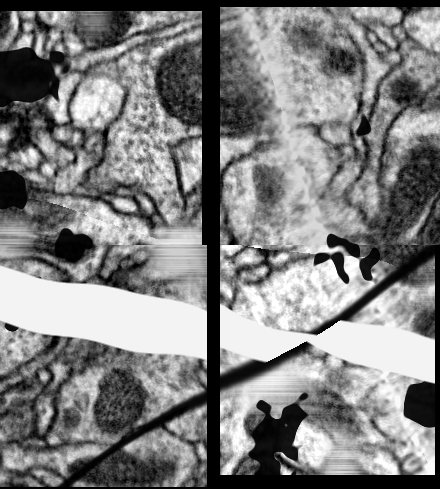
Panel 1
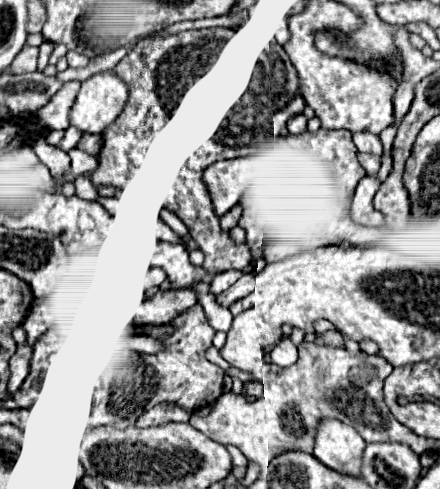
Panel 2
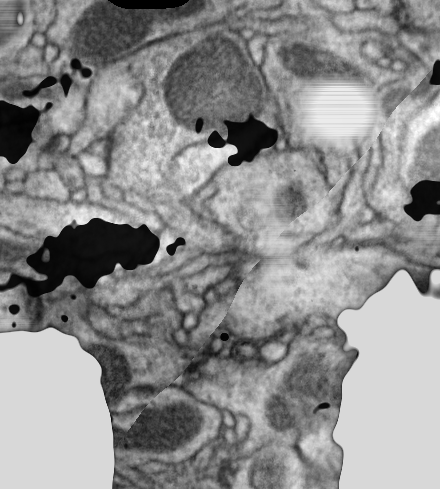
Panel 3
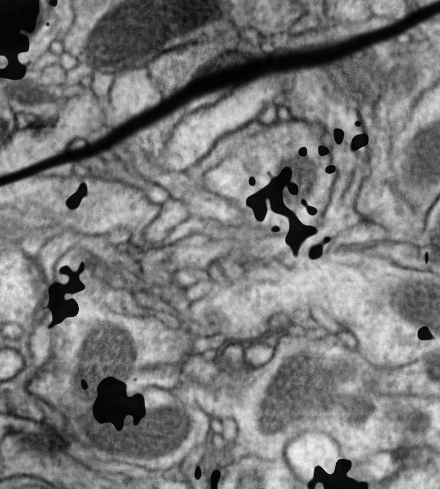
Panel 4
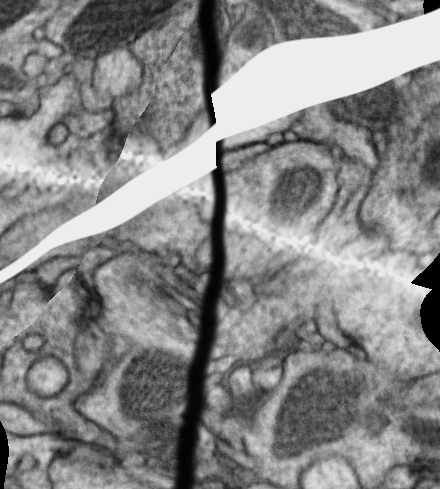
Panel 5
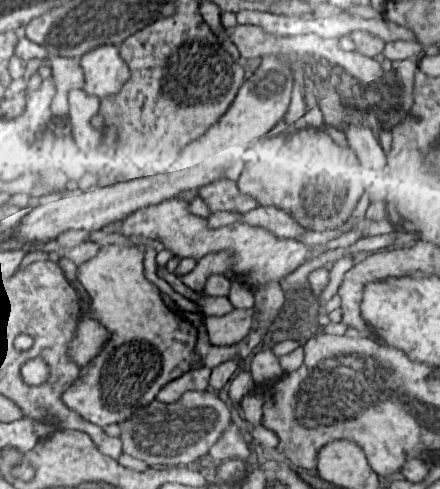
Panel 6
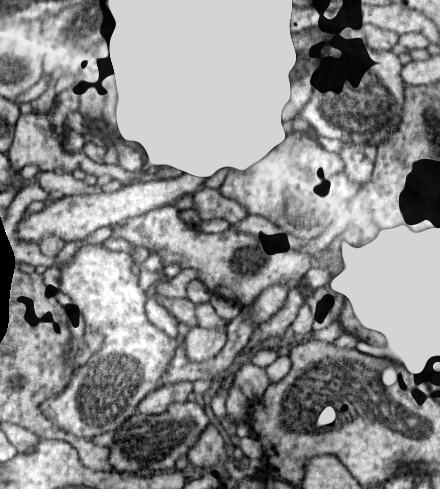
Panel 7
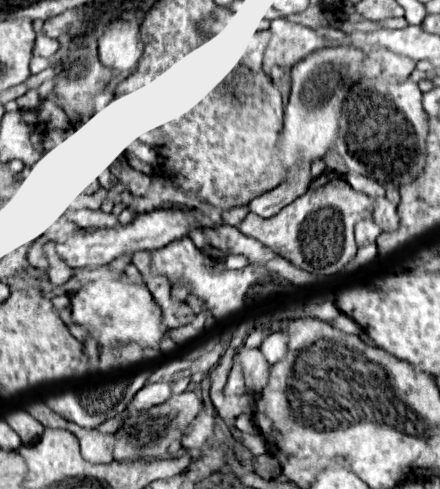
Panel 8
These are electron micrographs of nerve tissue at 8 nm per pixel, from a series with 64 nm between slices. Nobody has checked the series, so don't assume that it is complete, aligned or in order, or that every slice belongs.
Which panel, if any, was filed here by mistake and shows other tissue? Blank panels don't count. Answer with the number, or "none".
none

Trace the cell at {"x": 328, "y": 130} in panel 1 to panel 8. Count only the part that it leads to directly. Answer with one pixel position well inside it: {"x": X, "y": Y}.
{"x": 366, "y": 232}

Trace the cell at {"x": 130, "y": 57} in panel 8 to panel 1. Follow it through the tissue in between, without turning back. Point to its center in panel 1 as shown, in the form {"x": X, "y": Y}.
{"x": 100, "y": 100}

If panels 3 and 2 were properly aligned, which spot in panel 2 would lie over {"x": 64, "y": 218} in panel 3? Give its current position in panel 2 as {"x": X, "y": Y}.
{"x": 51, "y": 212}

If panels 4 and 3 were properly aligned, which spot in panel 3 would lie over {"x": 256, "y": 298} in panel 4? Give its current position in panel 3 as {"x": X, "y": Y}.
{"x": 271, "y": 298}

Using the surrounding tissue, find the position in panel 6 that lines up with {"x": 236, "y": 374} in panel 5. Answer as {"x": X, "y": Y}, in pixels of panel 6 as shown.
{"x": 257, "y": 356}

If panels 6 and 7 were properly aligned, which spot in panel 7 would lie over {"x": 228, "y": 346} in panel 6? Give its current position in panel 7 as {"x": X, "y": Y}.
{"x": 209, "y": 355}

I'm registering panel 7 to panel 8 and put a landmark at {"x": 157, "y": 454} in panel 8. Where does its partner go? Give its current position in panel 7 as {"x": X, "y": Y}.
{"x": 161, "y": 464}

